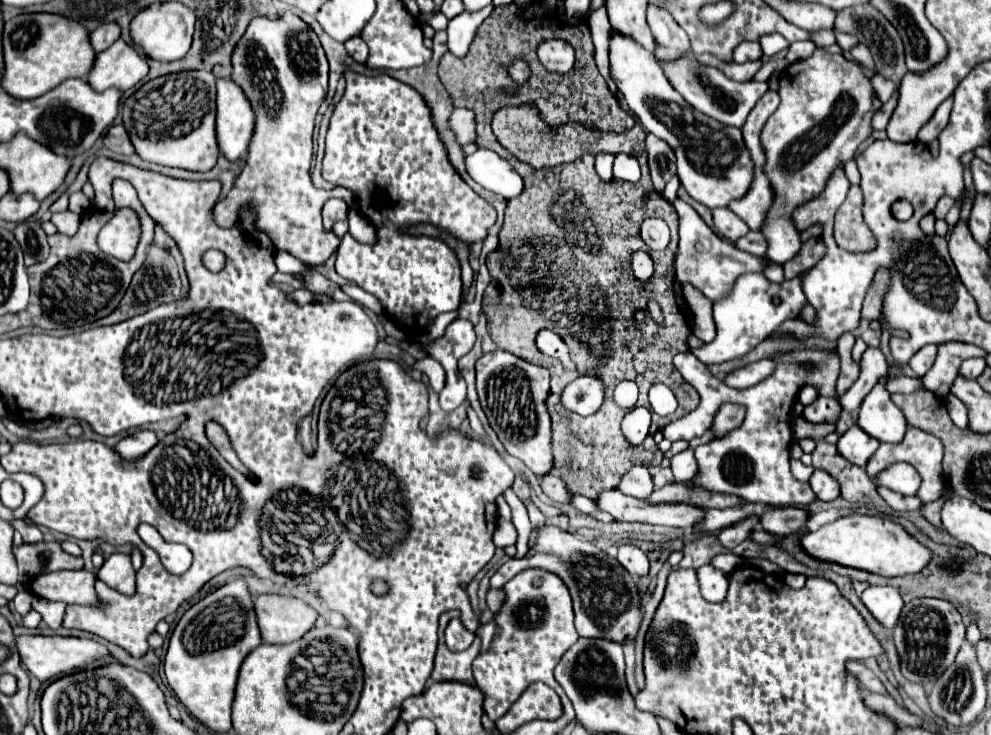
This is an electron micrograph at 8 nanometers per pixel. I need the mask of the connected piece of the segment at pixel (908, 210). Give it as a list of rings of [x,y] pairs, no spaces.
[[[897,200],[897,202],[891,206],[891,214],[893,214],[897,220],[907,220],[907,218],[911,218],[911,214],[913,214],[913,206],[911,206],[907,200]]]

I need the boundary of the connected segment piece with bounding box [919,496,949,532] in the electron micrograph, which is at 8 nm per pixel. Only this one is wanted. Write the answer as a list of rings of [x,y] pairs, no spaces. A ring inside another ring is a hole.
[[[941,496],[939,500],[935,500],[935,502],[931,502],[931,504],[923,504],[921,506],[921,514],[923,514],[923,518],[925,520],[929,520],[939,532],[943,532],[943,524],[941,524],[941,508],[943,508],[943,504],[945,504],[945,500],[947,500],[949,496]]]

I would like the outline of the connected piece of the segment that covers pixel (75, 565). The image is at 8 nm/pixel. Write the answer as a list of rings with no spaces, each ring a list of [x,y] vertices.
[[[57,542],[13,546],[13,556],[19,566],[19,582],[17,582],[19,590],[25,590],[27,584],[43,572],[83,568],[83,558],[63,552]]]

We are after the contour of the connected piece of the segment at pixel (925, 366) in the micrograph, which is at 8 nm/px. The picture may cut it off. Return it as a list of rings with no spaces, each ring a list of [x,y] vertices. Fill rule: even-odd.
[[[925,346],[911,358],[909,368],[915,372],[917,378],[921,378],[933,366],[935,356],[937,356],[937,346]]]

